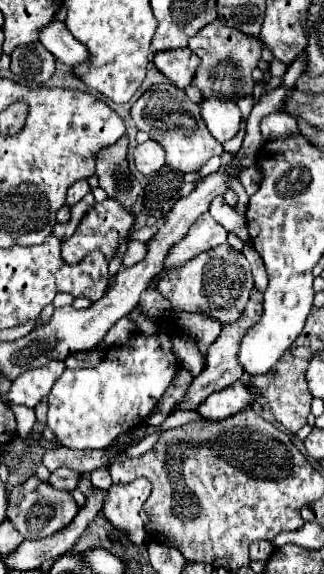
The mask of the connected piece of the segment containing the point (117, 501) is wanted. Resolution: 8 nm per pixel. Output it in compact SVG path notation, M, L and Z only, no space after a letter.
M137 478L131 484L113 484L103 504L103 516L133 544L145 544L149 540L139 510L149 498L151 484L145 478Z

